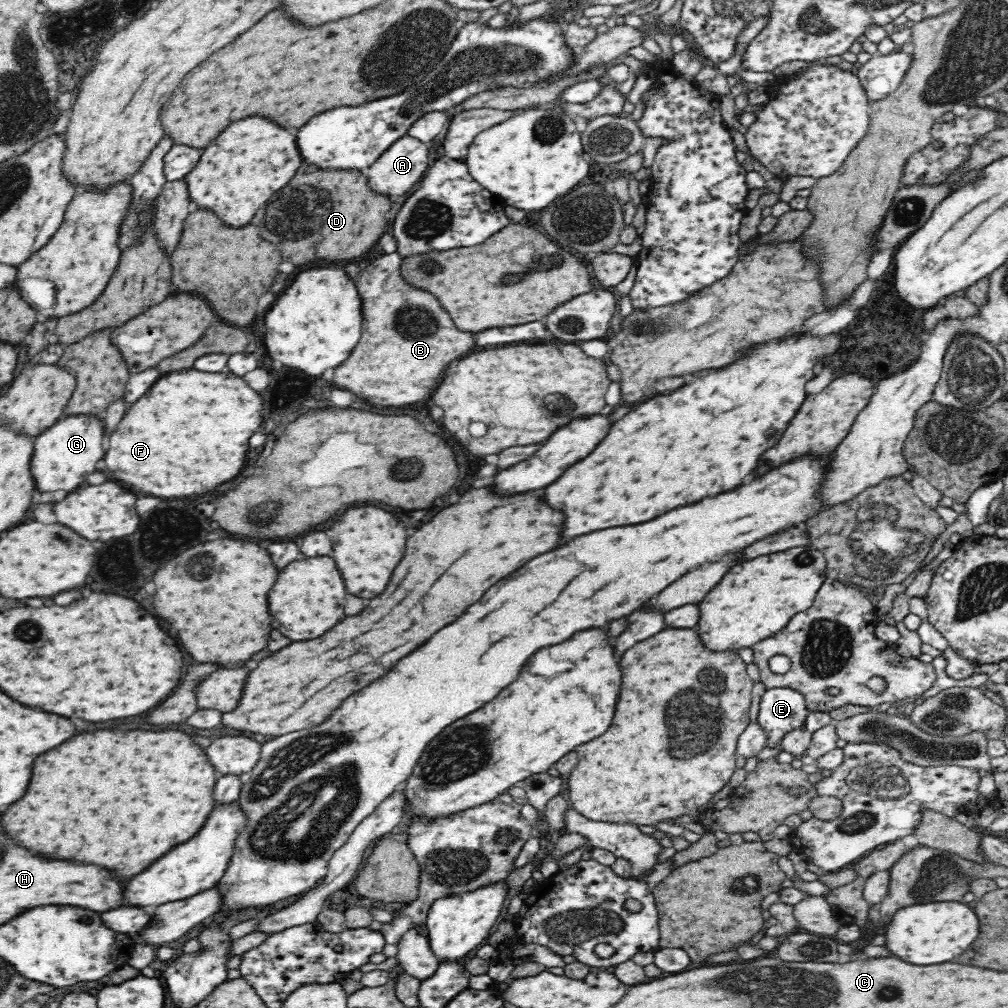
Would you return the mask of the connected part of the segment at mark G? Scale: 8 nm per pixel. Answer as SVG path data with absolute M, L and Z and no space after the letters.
M70 414L71 416L63 416L62 418L56 420L50 428L46 428L39 435L34 438L35 447L34 453L32 455L32 476L34 476L34 480L36 480L36 488L40 490L40 492L56 492L56 490L66 490L66 492L74 492L80 484L84 484L86 482L86 478L92 474L92 472L96 472L96 462L100 460L100 458L104 458L104 448L102 448L102 440L108 440L108 438L104 438L104 428L105 422L101 417L98 417L96 414Z

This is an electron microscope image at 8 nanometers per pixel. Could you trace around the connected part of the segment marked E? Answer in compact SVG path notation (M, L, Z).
M785 686L766 689L760 698L757 715L757 723L766 733L764 747L782 750L781 742L788 732L805 728L808 713L806 699L801 692Z

